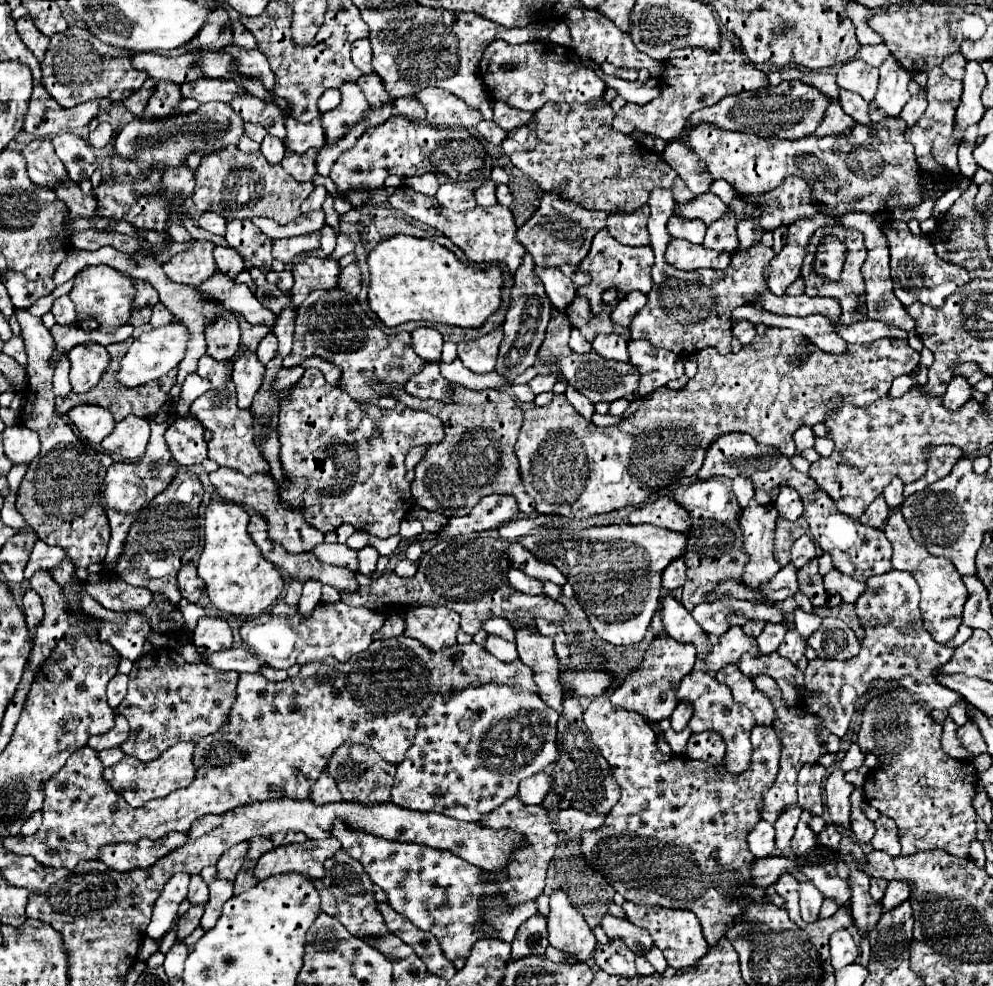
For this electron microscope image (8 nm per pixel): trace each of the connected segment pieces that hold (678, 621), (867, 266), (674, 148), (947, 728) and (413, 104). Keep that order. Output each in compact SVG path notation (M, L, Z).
M667 595L663 601L661 601L661 621L663 621L663 627L665 631L681 641L681 643L695 643L697 647L697 657L703 659L709 649L711 649L711 643L707 641L705 637L705 631L695 623L695 619L691 617L691 613L681 605L681 601L677 601L673 595Z
M849 211L843 217L837 217L837 221L843 227L853 227L853 229L861 231L863 237L865 237L865 247L867 247L869 255L867 255L867 261L861 267L861 273L863 273L863 279L865 279L865 285L867 285L867 297L865 297L867 299L867 311L869 311L867 317L875 319L875 321L883 321L889 327L897 327L897 329L903 329L903 331L913 331L915 329L915 321L911 321L911 315L907 313L907 307L901 305L901 301L893 295L893 289L891 289L889 249L887 249L885 237L881 233L881 225L875 223L873 215L859 213L859 211Z
M671 141L665 147L663 159L677 171L677 175L685 181L689 191L693 191L693 193L709 191L709 185L713 179L709 177L703 161L699 157L695 157L695 153L689 147L685 147L679 141Z
M947 717L945 723L943 723L941 747L943 747L943 751L945 751L949 757L955 757L955 759L971 759L971 757L973 757L971 753L967 753L967 751L961 747L961 741L957 739L957 725L953 723L951 717Z
M401 97L395 99L395 111L411 121L425 121L425 109L421 107L421 103L415 97Z

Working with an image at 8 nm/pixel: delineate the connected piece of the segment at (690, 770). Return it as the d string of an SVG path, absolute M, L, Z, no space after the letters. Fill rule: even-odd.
M607 695L595 697L591 705L585 709L585 725L591 731L591 739L607 759L615 781L621 787L621 799L605 817L601 829L593 829L583 833L583 855L587 863L605 873L605 879L619 891L627 901L637 905L659 905L673 909L691 909L701 925L703 935L709 945L717 943L721 935L725 935L727 927L733 919L745 909L743 897L753 897L755 901L763 899L763 891L753 889L749 883L747 867L739 867L739 863L749 863L753 855L747 849L747 835L761 820L759 809L763 791L767 791L779 773L779 737L771 727L753 727L751 743L753 743L753 759L751 769L733 777L723 765L709 767L701 761L691 761L685 755L663 755L657 749L657 735L645 719L627 709L617 709L609 703ZM739 791L743 791L749 801L739 809Z

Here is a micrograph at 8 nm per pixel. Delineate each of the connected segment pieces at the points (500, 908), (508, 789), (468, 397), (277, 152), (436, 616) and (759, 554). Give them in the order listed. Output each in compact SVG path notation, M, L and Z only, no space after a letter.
M499 897L493 899L493 901L497 903L497 907L485 911L485 919L495 927L495 931L497 931L495 937L497 939L503 939L503 941L511 943L515 933L517 933L517 929L519 929L519 925L523 921L527 921L531 915L537 913L537 905L535 905L535 901L529 901L529 903L521 905L521 907L511 909L511 907L505 907L499 901Z
M481 685L481 687L467 687L461 693L455 693L451 697L435 697L431 709L425 713L425 717L419 719L419 729L417 729L417 737L411 745L411 749L407 751L407 757L403 763L399 763L397 767L397 775L395 775L395 783L391 789L391 801L399 807L405 809L413 809L413 811L435 811L435 813L443 813L449 817L455 817L459 821L473 821L477 823L481 819L483 813L493 811L495 807L499 807L505 799L515 797L517 795L517 785L521 779L535 775L539 771L543 771L547 765L557 761L557 745L555 745L555 735L557 735L557 717L559 713L555 709L551 709L537 693L527 693L527 691L519 691L513 687L505 687L505 685Z
M455 385L455 401L451 405L411 397L397 387L391 389L391 397L409 409L421 409L441 417L445 425L445 439L439 445L431 445L415 465L411 495L419 507L437 511L445 517L461 517L485 495L505 493L519 501L523 513L535 509L535 501L523 489L519 465L515 461L515 443L523 425L523 411L513 397L503 391L471 391L461 385Z
M267 135L267 137L263 139L263 143L261 143L261 153L265 155L267 163L271 163L271 165L281 163L281 159L283 159L283 155L285 155L283 141L281 141L281 139L277 139L277 137Z
M419 607L405 615L405 635L423 641L427 649L443 649L455 645L459 631L459 615L445 607Z
M755 499L739 513L739 523L743 527L743 547L749 555L749 563L743 571L743 581L751 589L771 581L771 577L781 569L773 557L773 531L775 519L779 517L773 505L759 505Z

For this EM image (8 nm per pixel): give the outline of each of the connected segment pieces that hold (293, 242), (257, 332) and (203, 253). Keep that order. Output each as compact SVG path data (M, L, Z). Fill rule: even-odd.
M319 231L309 233L309 235L299 235L299 237L289 237L289 239L275 239L273 243L273 257L283 261L283 263L293 263L295 257L319 247Z
M237 313L237 317L239 317L239 325L241 325L241 345L239 345L239 353L243 349L253 349L255 351L257 345L259 345L259 341L267 333L271 332L271 330L267 329L265 325L251 325L251 323L247 323L241 313Z
M195 241L193 247L177 253L171 261L167 261L163 270L169 279L177 283L199 287L201 281L217 271L217 265L213 261L213 247L215 245L209 241Z

